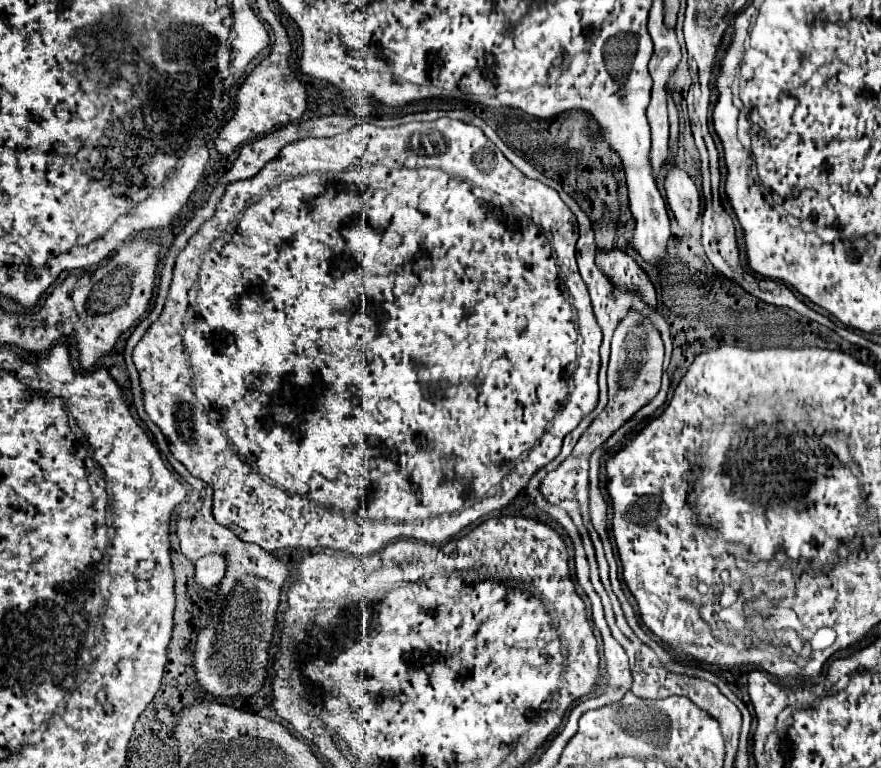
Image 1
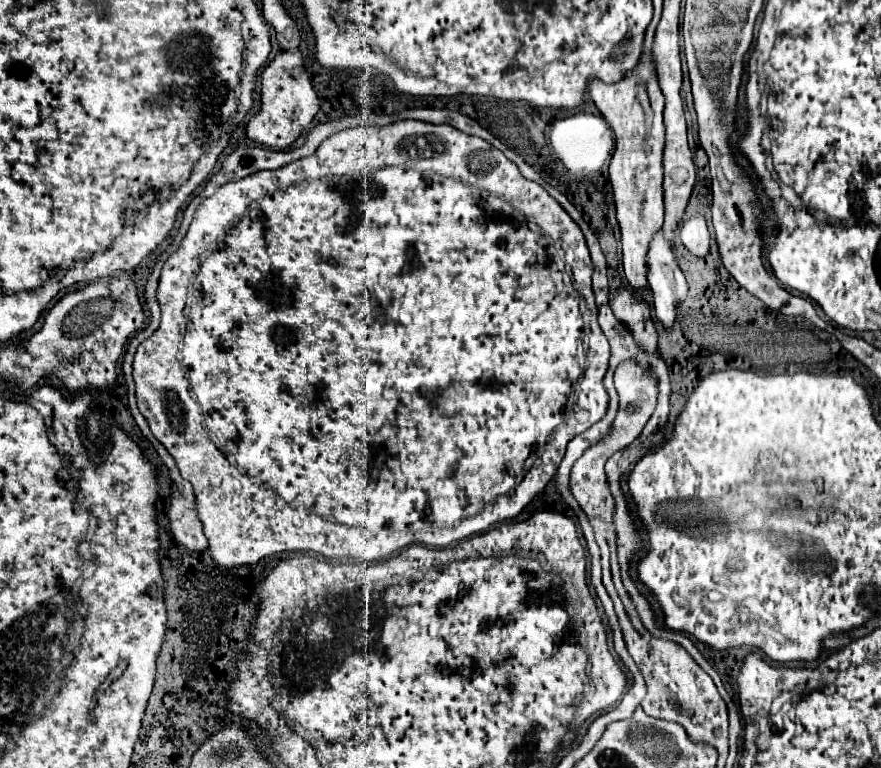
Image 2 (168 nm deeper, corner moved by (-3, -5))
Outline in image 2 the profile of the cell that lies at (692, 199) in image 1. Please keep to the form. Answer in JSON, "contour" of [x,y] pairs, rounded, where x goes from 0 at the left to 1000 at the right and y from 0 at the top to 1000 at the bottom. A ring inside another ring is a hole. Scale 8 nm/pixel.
{"contour":[[[785,277],[783,283],[779,283],[772,296],[770,296],[772,311],[776,316],[776,322],[788,329],[788,332],[801,332],[804,329],[804,319],[806,319],[806,303],[801,296],[801,285],[797,277]]]}

